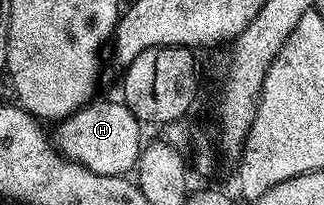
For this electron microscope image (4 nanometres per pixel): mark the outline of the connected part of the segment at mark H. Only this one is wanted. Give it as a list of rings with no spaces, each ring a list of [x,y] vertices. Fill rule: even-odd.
[[[100,99],[87,103],[61,120],[52,132],[52,143],[67,159],[87,167],[92,173],[129,176],[137,168],[144,148],[143,124],[126,108],[125,103]]]

